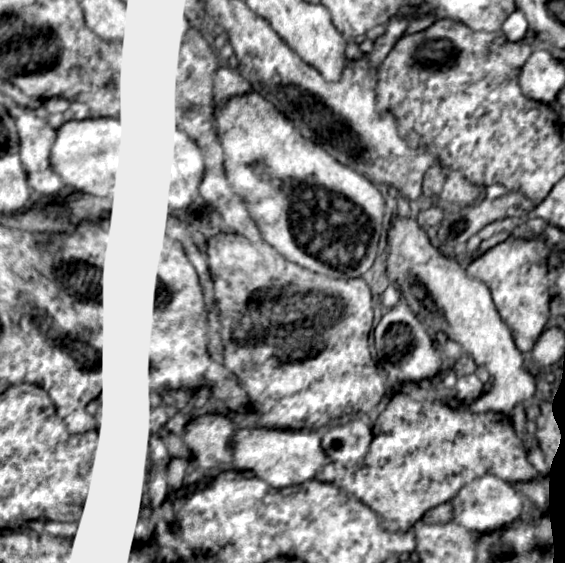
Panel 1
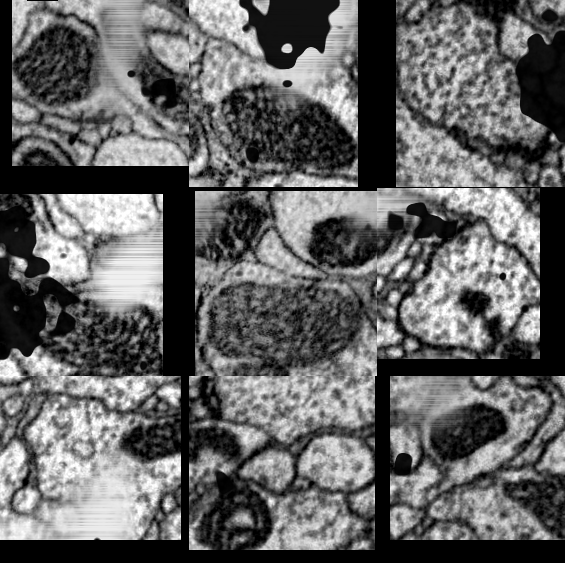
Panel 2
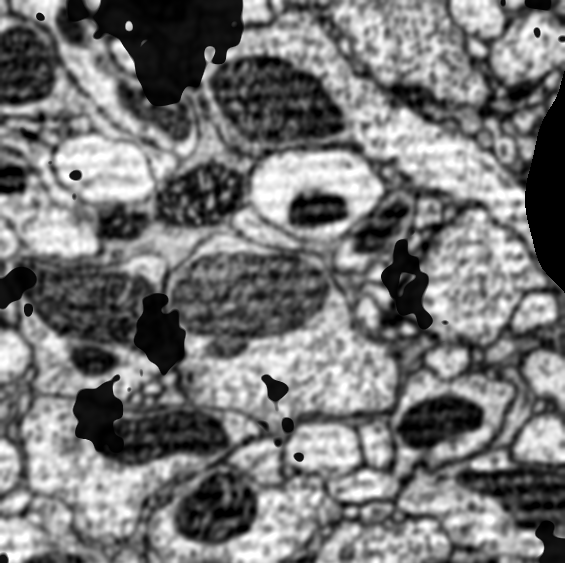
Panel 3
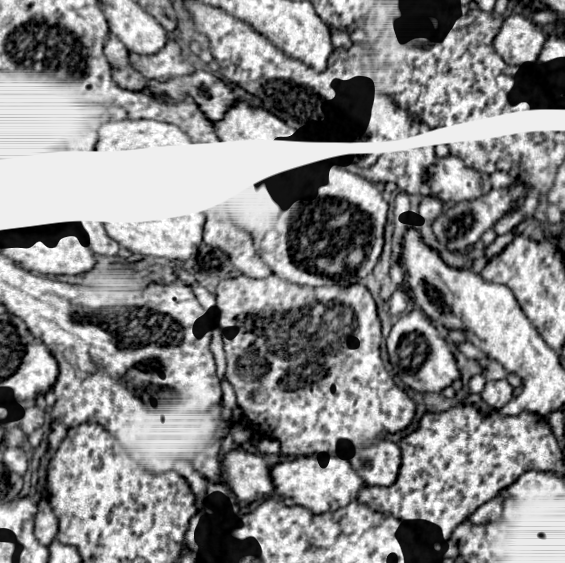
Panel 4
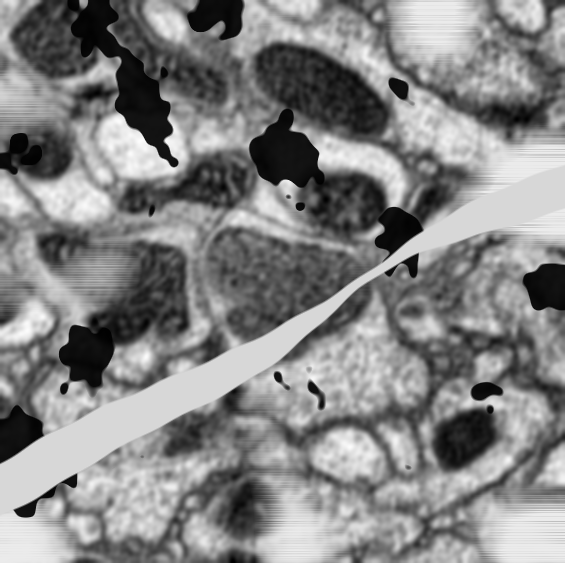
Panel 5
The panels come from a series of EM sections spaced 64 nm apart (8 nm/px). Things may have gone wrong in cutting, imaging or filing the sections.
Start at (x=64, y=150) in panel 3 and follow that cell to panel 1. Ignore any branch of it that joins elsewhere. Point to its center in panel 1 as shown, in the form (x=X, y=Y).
(x=105, y=157)

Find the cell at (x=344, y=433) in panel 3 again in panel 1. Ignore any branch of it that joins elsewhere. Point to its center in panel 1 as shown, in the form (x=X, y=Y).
(x=287, y=458)

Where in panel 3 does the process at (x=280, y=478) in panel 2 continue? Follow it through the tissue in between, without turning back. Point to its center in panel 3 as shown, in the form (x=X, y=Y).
(x=261, y=460)

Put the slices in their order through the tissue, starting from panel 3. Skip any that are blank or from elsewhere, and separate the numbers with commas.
3, 2, 5, 4, 1

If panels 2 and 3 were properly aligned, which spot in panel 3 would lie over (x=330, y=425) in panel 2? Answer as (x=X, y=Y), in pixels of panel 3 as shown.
(x=311, y=409)

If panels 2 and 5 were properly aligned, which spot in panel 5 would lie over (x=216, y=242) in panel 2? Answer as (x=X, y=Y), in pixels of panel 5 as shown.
(x=213, y=188)

